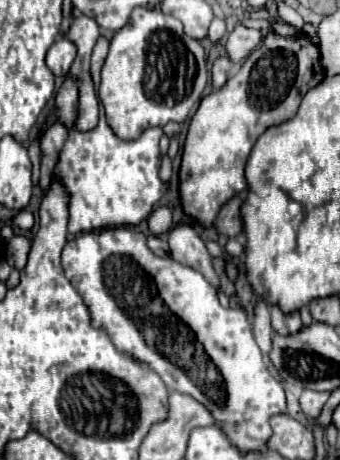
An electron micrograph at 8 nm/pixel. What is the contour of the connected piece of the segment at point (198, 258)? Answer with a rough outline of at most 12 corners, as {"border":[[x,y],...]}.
{"border":[[191,225],[169,231],[175,261],[201,271],[217,287],[211,255]]}

